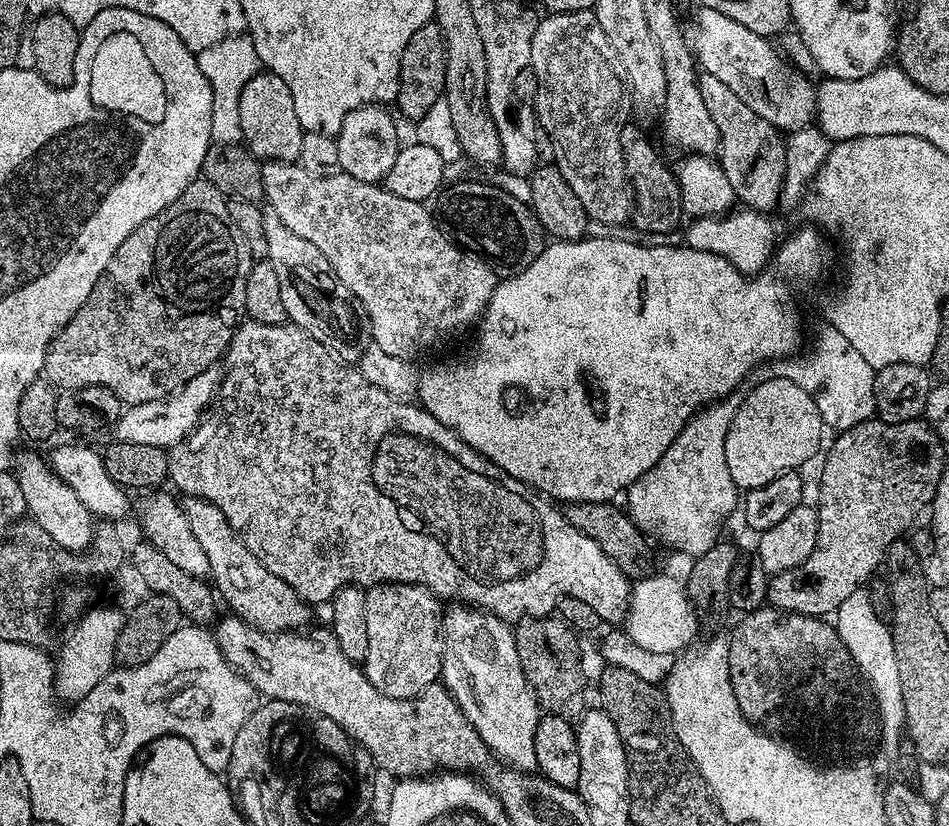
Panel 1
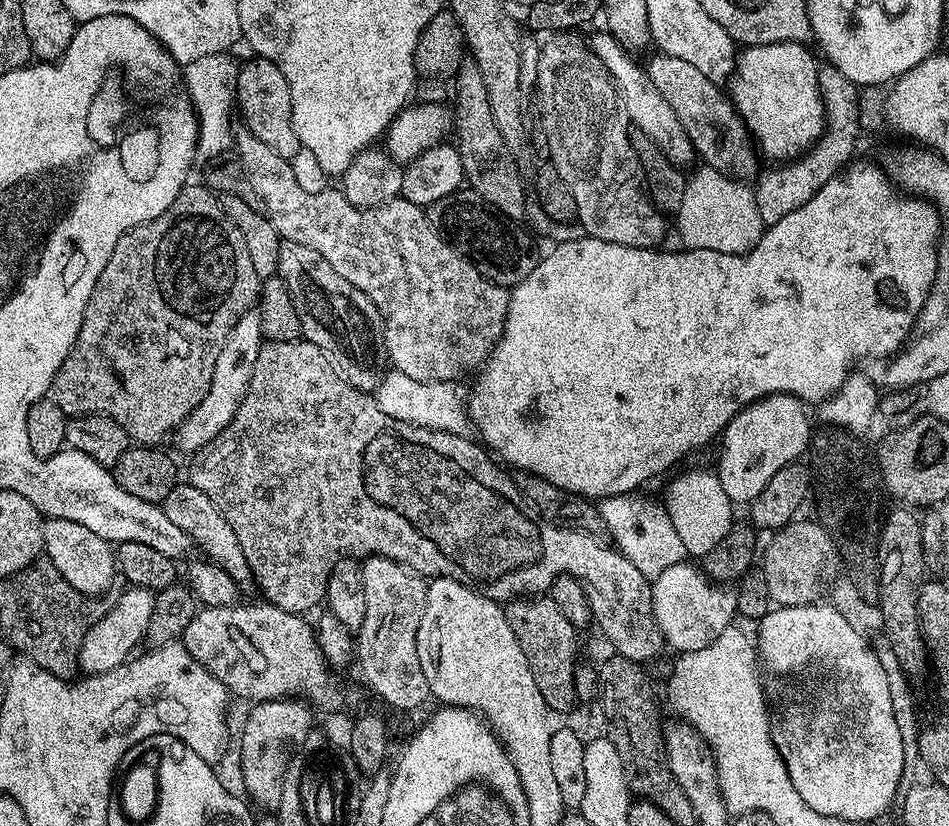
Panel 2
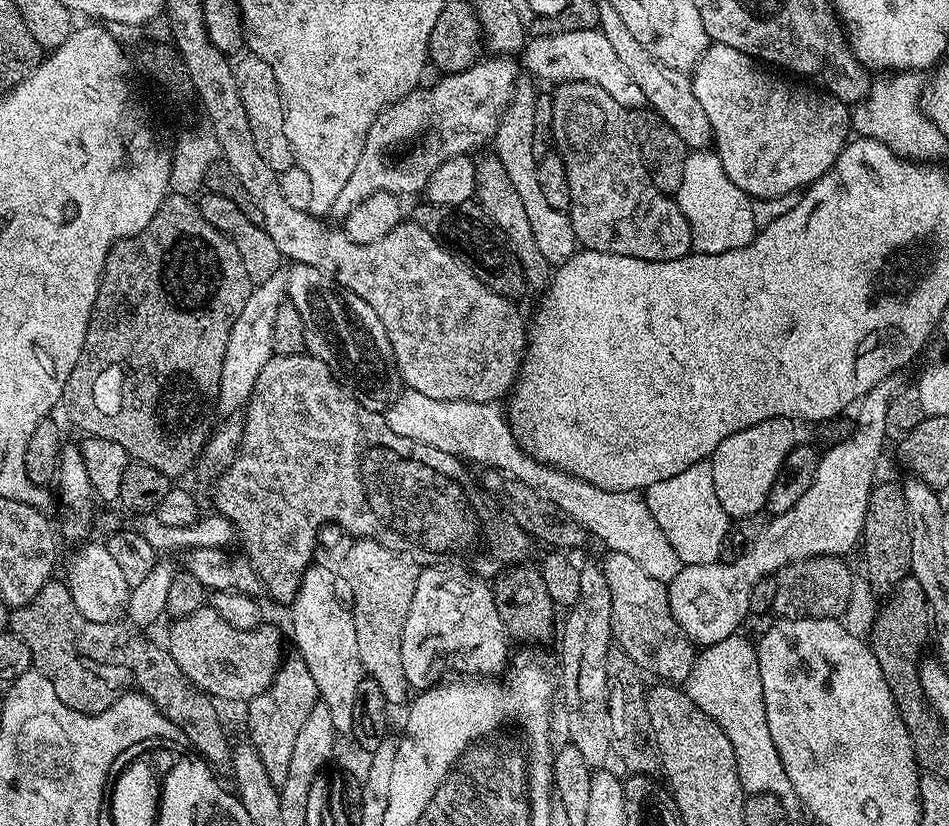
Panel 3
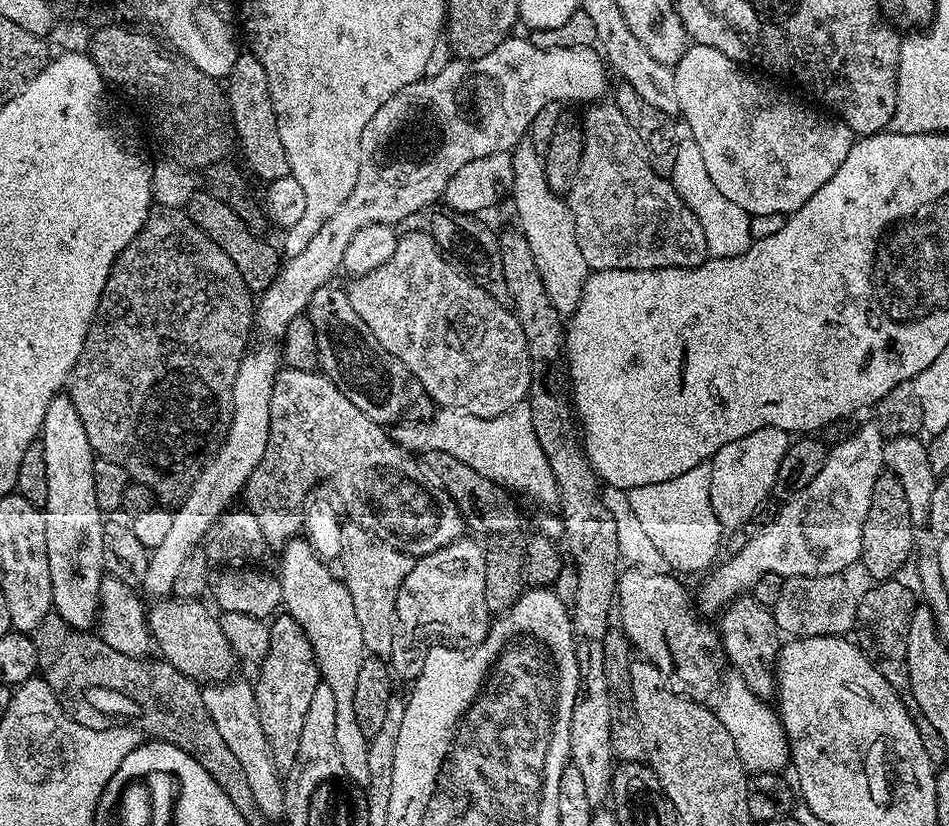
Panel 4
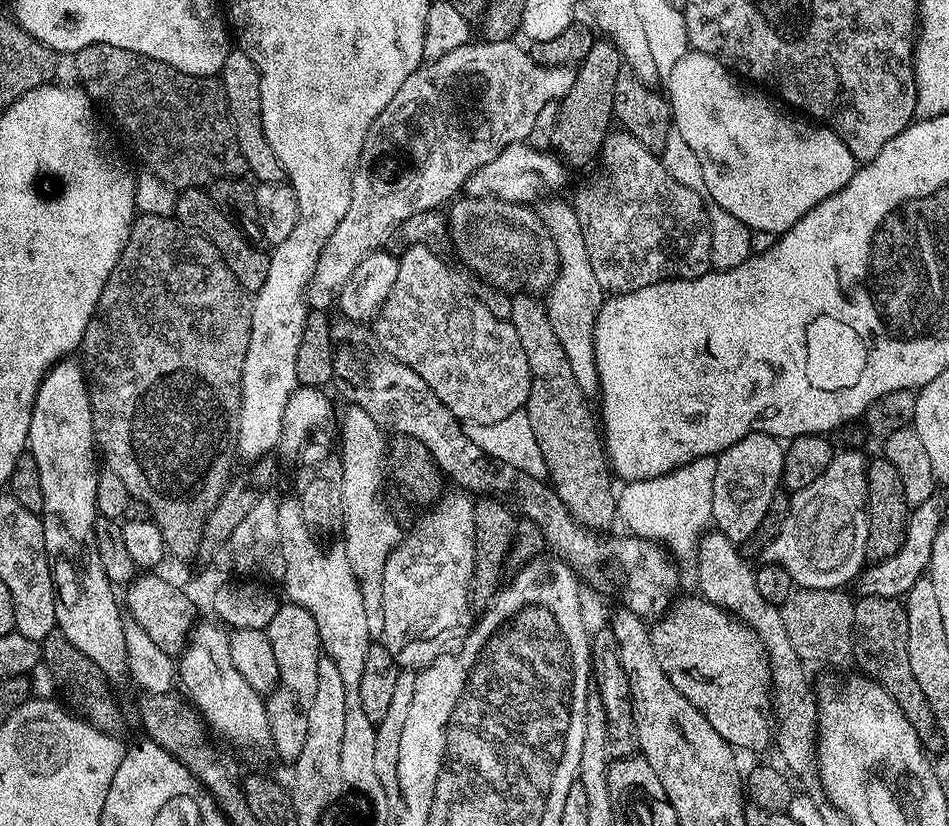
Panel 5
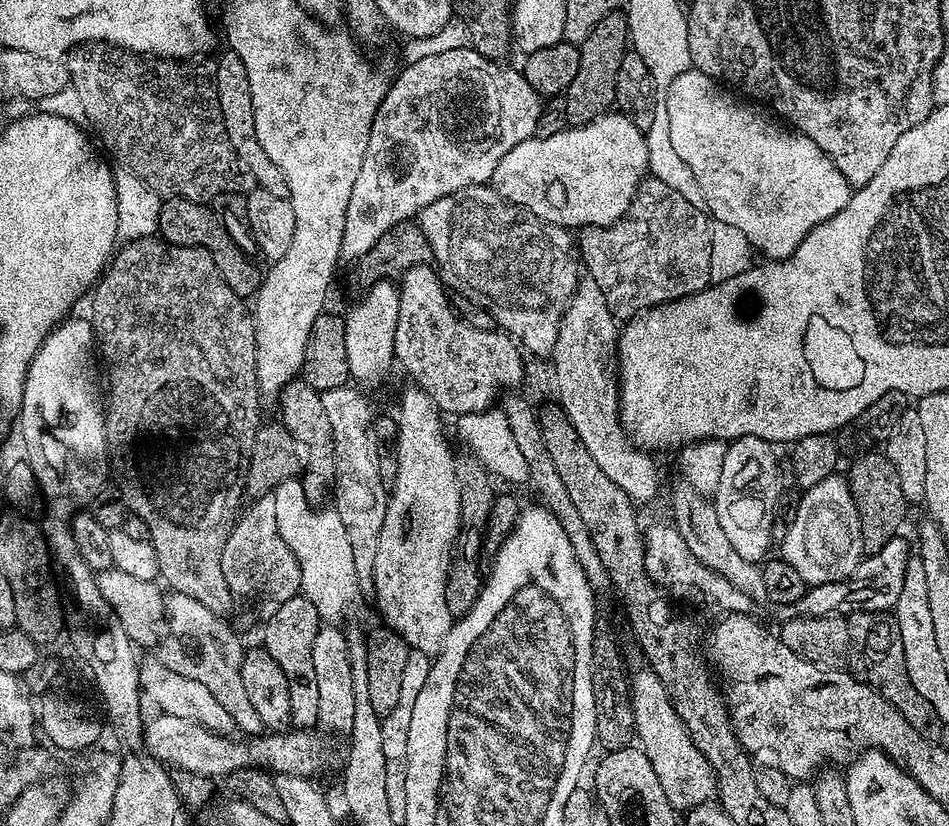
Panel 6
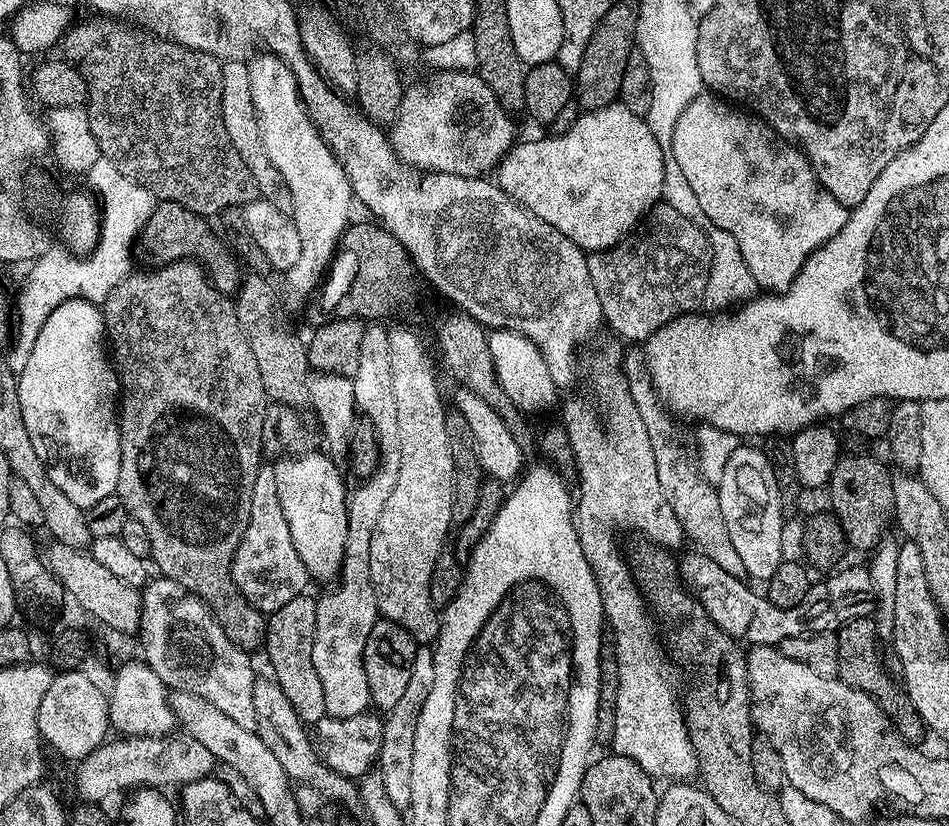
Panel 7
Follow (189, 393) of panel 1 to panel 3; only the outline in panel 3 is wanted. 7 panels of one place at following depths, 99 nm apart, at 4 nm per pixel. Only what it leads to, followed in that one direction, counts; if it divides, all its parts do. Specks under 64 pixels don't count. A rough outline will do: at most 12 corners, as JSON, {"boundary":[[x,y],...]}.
{"boundary":[[288,277],[255,285],[226,342],[216,406],[247,405],[274,354]]}

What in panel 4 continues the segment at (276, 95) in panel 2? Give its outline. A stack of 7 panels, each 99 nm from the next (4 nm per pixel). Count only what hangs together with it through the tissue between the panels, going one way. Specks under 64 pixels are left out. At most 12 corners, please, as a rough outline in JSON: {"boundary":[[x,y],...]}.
{"boundary":[[262,62],[226,78],[238,146],[261,182],[290,175]]}

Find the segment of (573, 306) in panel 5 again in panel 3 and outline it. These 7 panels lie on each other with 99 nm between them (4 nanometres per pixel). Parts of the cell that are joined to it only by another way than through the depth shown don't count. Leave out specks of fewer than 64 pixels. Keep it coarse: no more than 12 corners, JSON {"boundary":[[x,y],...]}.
{"boundary":[[513,87],[494,154],[506,166],[549,265],[578,250],[568,212],[538,186],[532,88]]}

